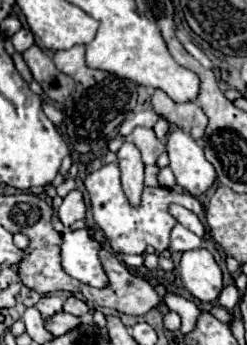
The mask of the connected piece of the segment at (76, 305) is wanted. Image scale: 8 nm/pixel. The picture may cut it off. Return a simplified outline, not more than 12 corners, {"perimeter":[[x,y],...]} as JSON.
{"perimeter":[[70,295],[64,311],[80,317],[88,313],[88,305],[82,299]]}

